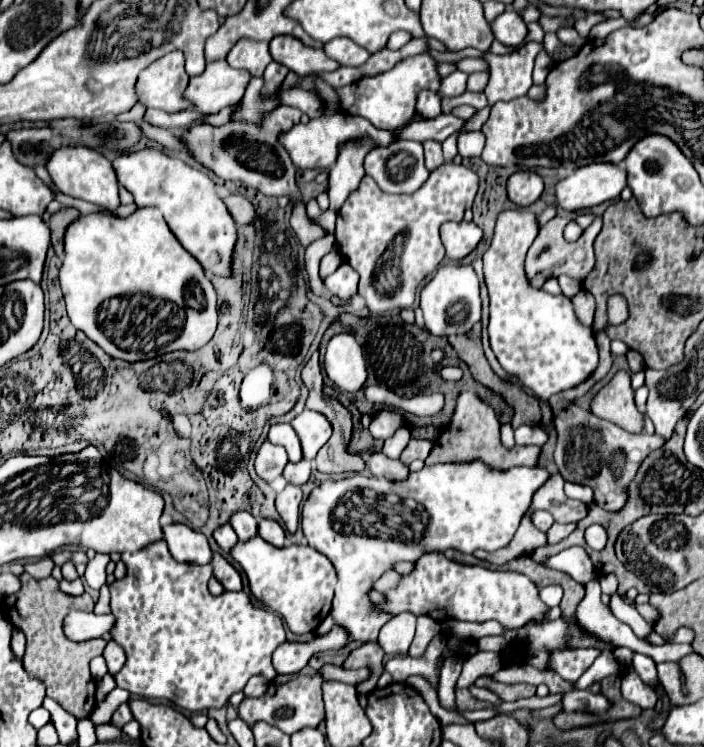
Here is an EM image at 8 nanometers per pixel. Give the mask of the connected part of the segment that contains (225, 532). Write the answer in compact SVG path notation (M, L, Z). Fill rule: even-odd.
M223 524L223 526L219 526L219 528L223 528L223 530L215 536L215 542L217 542L225 552L229 552L229 550L235 546L237 536L235 536L235 532L233 532L231 524Z

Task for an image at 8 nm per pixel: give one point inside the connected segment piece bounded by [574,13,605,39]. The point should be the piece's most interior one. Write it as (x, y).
(583, 25)

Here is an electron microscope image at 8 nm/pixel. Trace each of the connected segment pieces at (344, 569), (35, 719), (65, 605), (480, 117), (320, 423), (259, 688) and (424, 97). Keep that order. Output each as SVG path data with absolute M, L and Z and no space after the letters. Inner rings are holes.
M471 460L471 462L461 462L461 464L433 464L433 466L425 466L423 470L419 470L419 472L411 472L411 476L407 478L407 480L403 480L403 482L393 482L393 486L391 486L391 482L389 480L383 480L383 478L375 478L375 476L363 476L363 474L355 474L355 476L349 476L349 478L341 478L341 480L345 480L345 496L343 496L343 484L327 484L327 480L325 482L321 482L311 494L309 494L309 498L305 500L305 504L303 504L303 514L301 514L301 524L303 524L303 532L305 532L305 538L307 538L307 542L309 542L309 546L311 548L315 548L315 550L319 550L321 554L325 554L329 560L331 560L331 564L335 566L335 570L337 570L337 588L335 588L335 598L333 598L333 608L331 608L331 616L333 616L333 620L339 624L339 626L343 626L347 632L349 632L349 636L353 638L353 640L357 640L357 642L375 642L377 640L377 634L379 634L379 630L381 630L381 626L391 618L389 614L385 614L385 612L375 612L375 608L373 608L373 604L371 604L371 600L369 600L369 596L367 596L367 592L369 592L369 588L371 588L371 584L385 572L385 570L389 570L391 566L393 566L393 562L397 562L397 560L417 560L423 552L431 552L431 550L441 550L441 552L445 552L447 548L455 548L455 550L461 550L461 552L467 552L467 554L471 554L473 550L477 550L477 548L483 548L483 550L489 550L489 552L493 552L493 550L499 550L499 548L503 548L503 546L507 546L509 544L509 540L513 538L513 534L515 534L515 530L519 528L519 522L521 522L521 518L523 518L523 514L529 510L529 506L531 506L531 498L533 498L533 494L545 484L545 480L549 478L549 472L543 468L543 466L515 466L515 468L509 468L509 470L495 470L495 468L491 468L491 466L487 466L487 464L483 464L483 460ZM331 512L335 512L335 528L339 530L339 532L335 532L335 528L331 528ZM373 514L375 514L375 532L373 532L373 528L371 530L367 530L367 520L369 520L369 516L371 516L371 520L373 520Z
M41 706L41 708L37 708L37 710L33 710L31 712L31 716L29 716L29 722L39 730L41 726L45 726L47 722L49 722L49 712Z
M27 572L21 574L21 590L7 596L3 600L5 618L25 632L27 648L23 656L23 666L27 672L47 686L47 696L53 698L61 708L71 712L75 718L89 718L95 706L95 684L89 672L91 658L99 656L105 648L105 640L87 640L87 642L71 642L63 634L63 618L69 610L85 610L91 612L95 602L89 594L69 596L57 590L55 578L35 580Z
M483 108L483 110L479 110L469 122L467 122L467 126L463 128L463 130L479 130L481 126L483 126L483 122L487 120L487 114L489 114L489 108Z
M303 410L299 416L291 420L291 426L301 440L301 450L305 460L313 460L319 448L331 436L331 424L327 422L327 418L313 410Z
M253 676L243 692L245 692L245 696L261 696L261 692L265 692L265 688L267 688L267 680L263 676Z
M423 90L417 96L417 112L425 118L435 118L441 114L441 96L431 90Z

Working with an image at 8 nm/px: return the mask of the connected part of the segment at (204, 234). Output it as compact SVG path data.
M155 148L119 154L113 160L113 168L119 176L119 184L133 194L139 208L161 208L171 232L177 236L181 246L201 262L206 275L221 272L225 276L225 272L229 272L227 266L237 240L235 220L227 212L223 200L215 192L215 184L205 172L195 170L183 160L171 158Z

